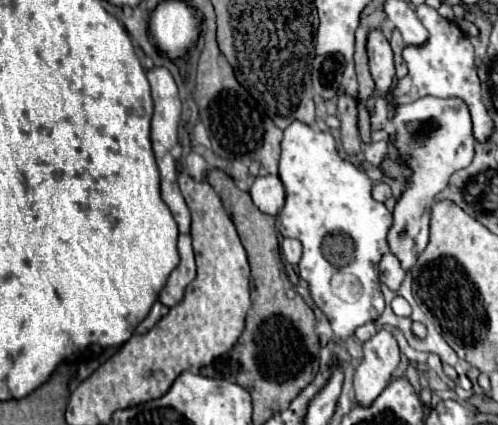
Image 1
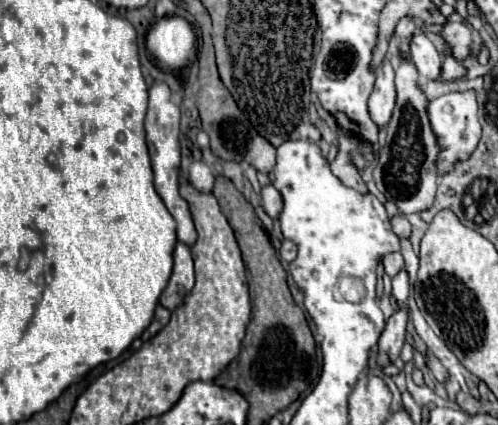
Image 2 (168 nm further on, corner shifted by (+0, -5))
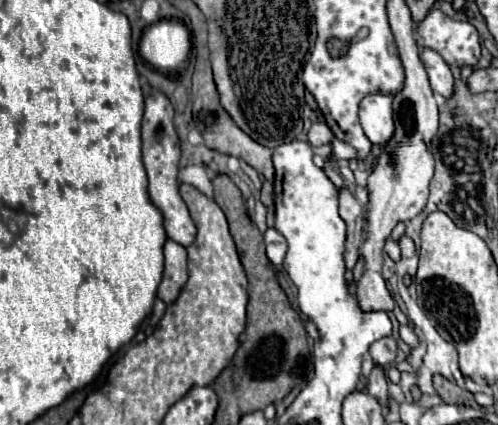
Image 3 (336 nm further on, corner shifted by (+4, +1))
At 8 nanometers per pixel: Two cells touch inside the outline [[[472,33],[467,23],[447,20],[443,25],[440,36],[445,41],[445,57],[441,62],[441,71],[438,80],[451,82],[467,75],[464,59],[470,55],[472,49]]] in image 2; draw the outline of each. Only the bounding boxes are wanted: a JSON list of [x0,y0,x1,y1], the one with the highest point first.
[[440,20,472,61],[438,42,467,82]]

